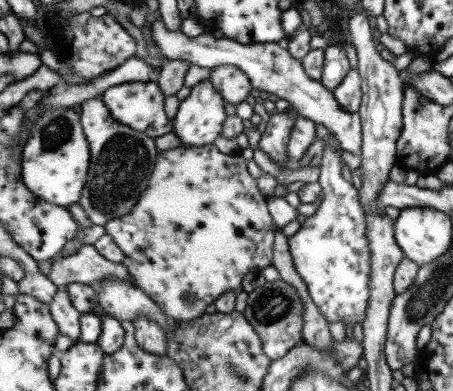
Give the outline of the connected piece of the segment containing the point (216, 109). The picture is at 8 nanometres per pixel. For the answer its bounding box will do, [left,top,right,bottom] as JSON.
[174,80,229,146]

